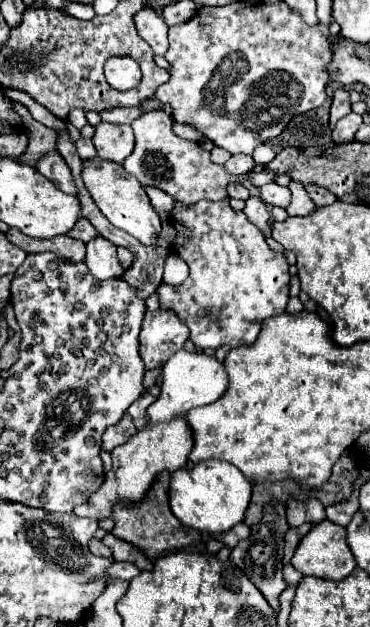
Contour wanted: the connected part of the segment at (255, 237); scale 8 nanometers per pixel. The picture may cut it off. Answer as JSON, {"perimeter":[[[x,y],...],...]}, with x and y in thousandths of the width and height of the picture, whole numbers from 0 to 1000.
{"perimeter":[[[619,317],[511,330],[473,324],[462,356],[478,365],[468,400],[505,419],[511,442],[478,458],[430,455],[430,493],[473,496],[511,522],[511,541],[543,557],[689,547],[705,512],[770,499],[781,480],[776,413],[727,397],[711,372],[673,356],[657,337],[630,337]]]}

